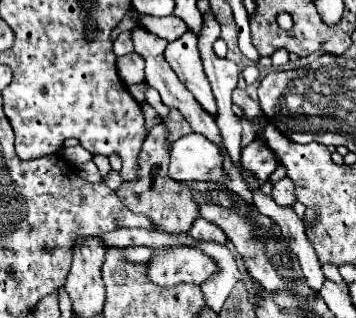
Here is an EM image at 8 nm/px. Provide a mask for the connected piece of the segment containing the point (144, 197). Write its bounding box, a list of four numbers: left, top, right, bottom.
[116,123,198,233]

